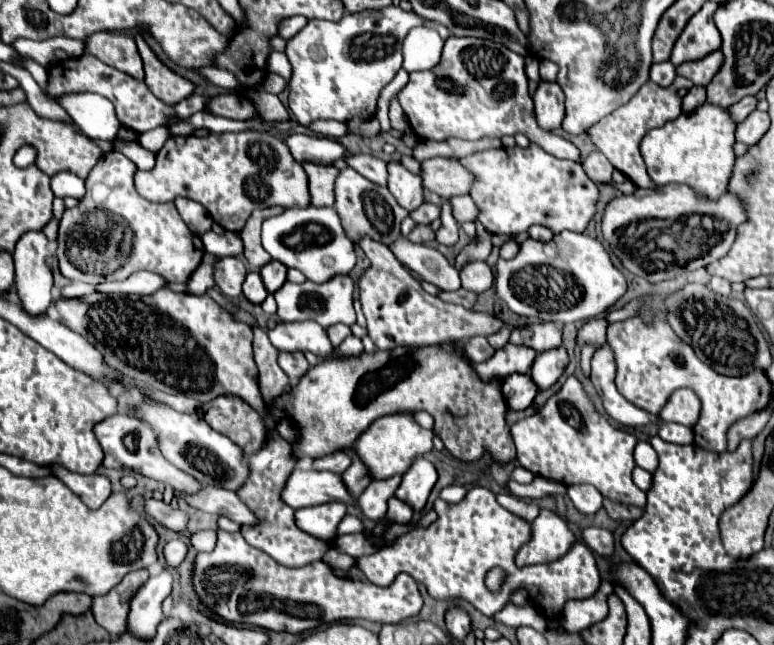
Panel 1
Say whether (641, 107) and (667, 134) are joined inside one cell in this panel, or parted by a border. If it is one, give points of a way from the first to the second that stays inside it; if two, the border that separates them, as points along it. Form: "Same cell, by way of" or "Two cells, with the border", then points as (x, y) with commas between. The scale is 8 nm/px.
Two cells, with the border (655, 187), (642, 159), (639, 150), (640, 143), (648, 131), (662, 127), (662, 125), (673, 121), (682, 113)

